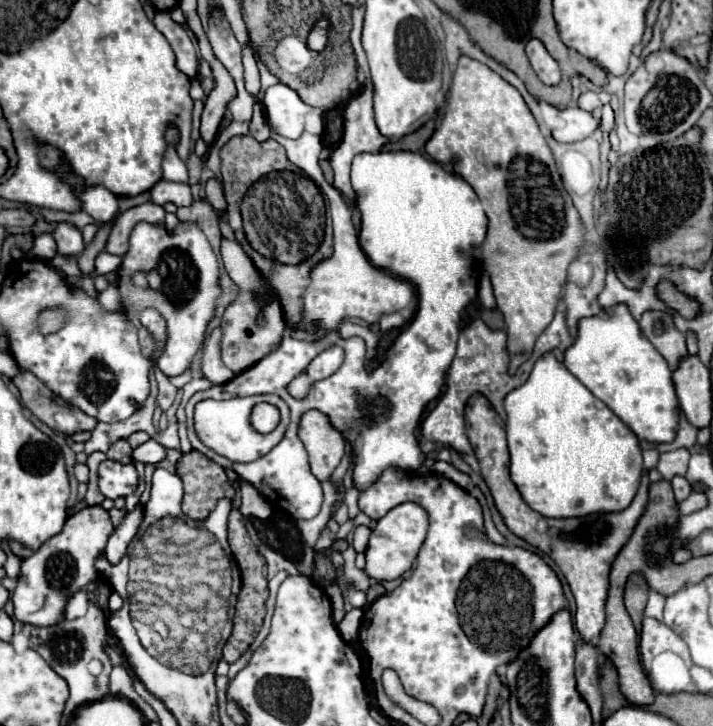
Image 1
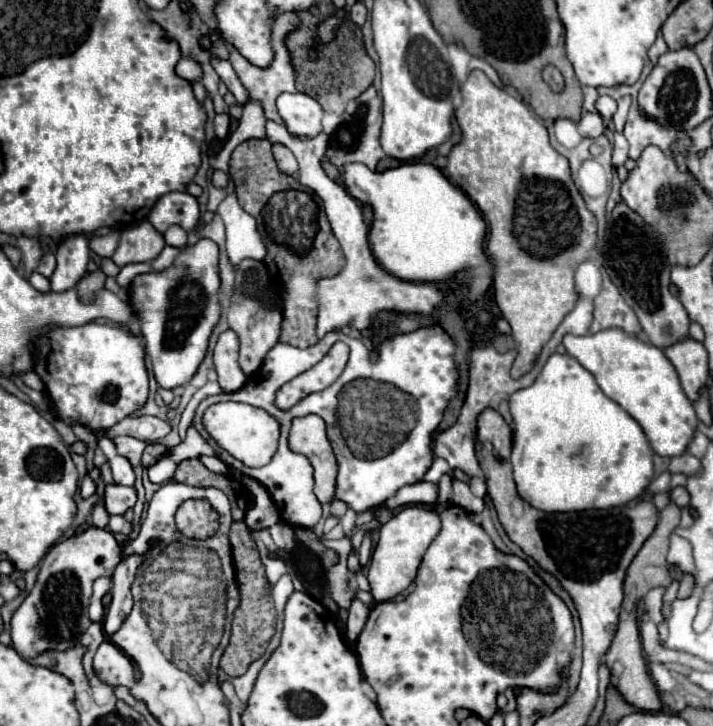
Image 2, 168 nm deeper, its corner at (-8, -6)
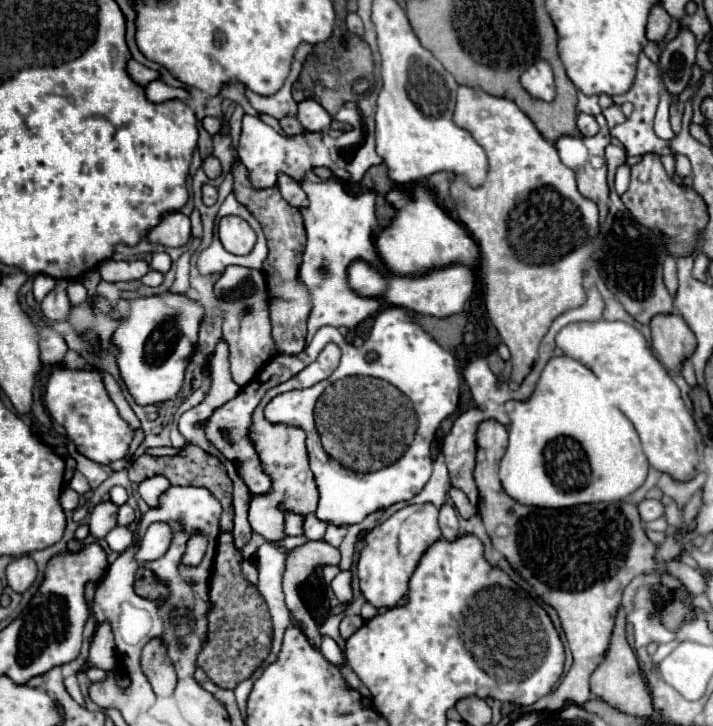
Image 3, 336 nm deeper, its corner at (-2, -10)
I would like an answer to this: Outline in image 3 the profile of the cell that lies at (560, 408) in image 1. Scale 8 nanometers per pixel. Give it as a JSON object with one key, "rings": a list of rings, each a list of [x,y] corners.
{"rings":[[[566,355],[552,357],[544,367],[532,397],[524,403],[506,403],[506,413],[512,423],[508,427],[506,453],[500,461],[500,481],[502,489],[512,499],[522,505],[548,509],[600,501],[622,501],[646,481],[650,465],[642,451],[636,429],[628,417],[606,399],[606,391],[598,389],[596,383],[596,375],[576,359]]]}

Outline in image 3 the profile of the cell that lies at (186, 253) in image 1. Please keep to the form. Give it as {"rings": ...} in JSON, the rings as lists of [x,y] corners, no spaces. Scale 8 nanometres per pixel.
{"rings":[[[154,295],[130,301],[130,315],[122,319],[112,335],[116,345],[116,363],[120,377],[138,405],[152,405],[174,399],[182,387],[184,371],[198,341],[198,325],[204,317],[204,307],[186,295]]]}

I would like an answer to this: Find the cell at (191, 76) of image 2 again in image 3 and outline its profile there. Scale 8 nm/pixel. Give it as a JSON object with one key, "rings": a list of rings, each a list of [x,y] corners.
{"rings":[[[128,59],[128,63],[126,63],[126,71],[128,71],[128,75],[130,75],[130,79],[134,81],[134,83],[138,83],[138,85],[148,85],[150,81],[154,81],[154,79],[158,79],[158,73],[156,71],[152,71],[152,69],[148,69],[148,67],[144,67],[144,65],[140,65],[138,61],[134,61],[134,59]]]}

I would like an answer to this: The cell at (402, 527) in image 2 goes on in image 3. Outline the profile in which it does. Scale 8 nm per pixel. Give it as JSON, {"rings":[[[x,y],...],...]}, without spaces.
{"rings":[[[424,503],[424,505],[406,505],[404,509],[396,511],[390,519],[386,519],[384,523],[376,525],[366,537],[364,537],[364,547],[360,549],[358,555],[358,563],[356,563],[356,571],[358,571],[358,579],[360,579],[360,591],[366,597],[368,603],[372,603],[374,607],[394,607],[406,593],[408,593],[408,579],[412,577],[414,569],[418,567],[420,557],[426,553],[426,549],[436,543],[442,537],[440,527],[438,527],[438,507],[432,503]]]}

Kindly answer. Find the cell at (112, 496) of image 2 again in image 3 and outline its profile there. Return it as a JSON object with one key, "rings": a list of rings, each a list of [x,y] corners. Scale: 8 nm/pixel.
{"rings":[[[100,503],[94,507],[94,511],[90,513],[90,535],[96,539],[104,539],[108,535],[110,529],[116,527],[116,513],[118,513],[118,505],[114,503]]]}

